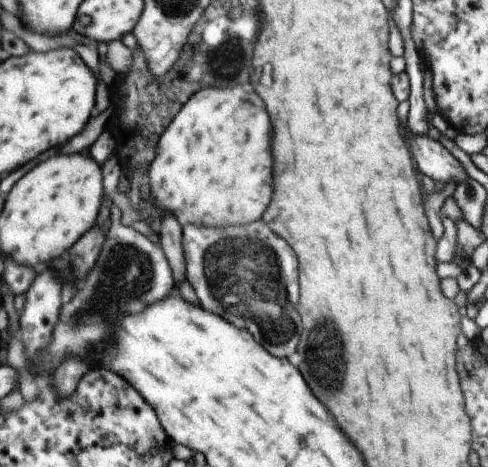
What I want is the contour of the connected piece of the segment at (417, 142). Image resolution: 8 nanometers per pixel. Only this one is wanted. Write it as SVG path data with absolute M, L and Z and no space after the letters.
M406 128L406 139L412 155L415 156L416 167L422 175L443 184L452 181L454 185L458 185L460 181L464 183L464 179L468 179L458 160L437 141L427 135L424 137L412 135L408 133L408 128Z

